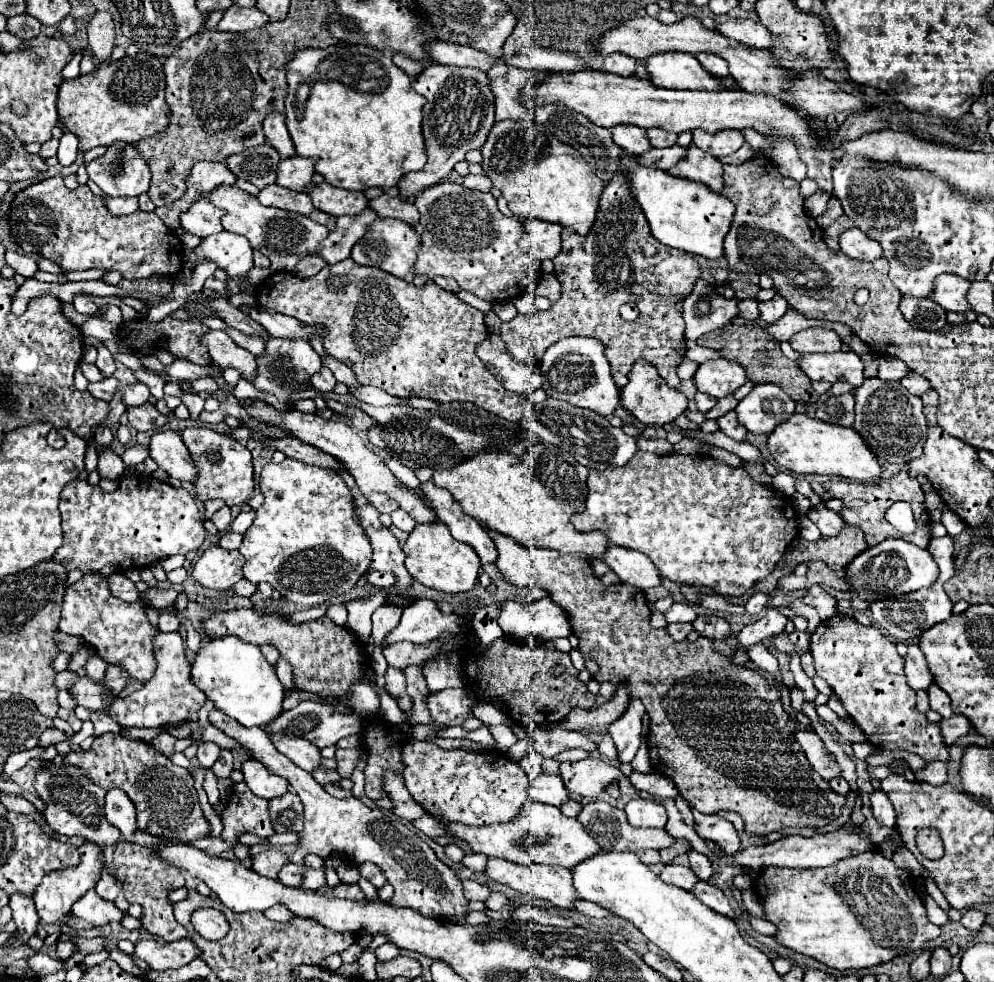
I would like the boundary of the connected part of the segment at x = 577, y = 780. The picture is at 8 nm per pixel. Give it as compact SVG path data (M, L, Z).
M585 758L579 762L563 762L561 778L571 794L583 798L597 798L607 784L621 778L619 766L613 766L605 760Z

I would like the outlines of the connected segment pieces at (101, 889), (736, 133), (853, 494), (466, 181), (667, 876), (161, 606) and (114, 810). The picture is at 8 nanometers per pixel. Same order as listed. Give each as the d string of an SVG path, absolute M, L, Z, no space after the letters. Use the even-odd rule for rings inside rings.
M101 850L101 864L103 864L103 870L101 870L101 878L99 882L95 884L95 892L103 898L103 900L109 900L109 902L115 902L117 894L119 894L119 884L115 880L113 874L109 874L109 868L107 868L107 860L105 860L105 854Z
M693 130L693 144L711 156L727 156L743 146L745 138L741 130L721 130L715 134L707 134L705 130Z
M909 466L901 468L899 474L891 476L891 478L885 478L885 480L877 480L877 482L849 482L849 480L829 480L823 484L825 492L829 492L833 498L839 498L843 502L843 508L841 508L841 518L847 522L847 524L855 524L863 530L865 534L865 540L869 546L875 546L887 538L905 538L907 542L919 546L919 548L927 548L929 540L931 540L931 520L929 520L929 510L925 508L925 494L917 482L917 478L911 478L909 476ZM899 500L905 500L911 504L913 508L913 516L915 516L915 522L917 522L917 528L915 532L911 534L901 534L899 530L895 530L887 520L885 520L885 510L899 502Z
M481 174L481 176L465 176L463 178L463 186L465 188L469 188L469 190L479 190L479 192L489 192L491 188L493 188L493 182L485 176L485 174Z
M675 864L665 866L665 870L661 872L661 880L667 884L673 884L677 888L683 888L683 890L691 890L691 886L697 882L695 874L691 874L691 868L675 866Z
M151 588L151 590L141 592L141 598L143 598L143 602L147 602L149 606L153 606L157 610L165 610L165 608L171 608L175 604L177 592L171 590L171 588L167 588L167 590Z
M119 788L109 790L105 794L105 806L103 806L103 810L105 810L107 822L113 824L115 828L119 828L123 838L131 836L137 830L137 824L135 824L135 806L123 794L123 790L119 790Z

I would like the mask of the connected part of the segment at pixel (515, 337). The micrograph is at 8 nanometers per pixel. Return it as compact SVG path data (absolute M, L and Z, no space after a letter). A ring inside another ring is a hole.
M619 170L599 198L591 234L577 236L575 230L563 228L561 242L563 250L553 258L555 276L563 290L561 298L549 312L535 312L531 316L517 314L511 322L501 324L501 336L511 358L527 366L537 366L545 350L559 338L589 336L601 340L605 346L617 388L627 384L627 374L639 358L653 364L669 388L677 388L679 376L675 370L685 358L685 322L675 304L693 290L701 276L697 260L683 250L659 244L651 236L647 218L631 194L627 174ZM625 302L637 304L637 320L625 322L619 316L619 306Z

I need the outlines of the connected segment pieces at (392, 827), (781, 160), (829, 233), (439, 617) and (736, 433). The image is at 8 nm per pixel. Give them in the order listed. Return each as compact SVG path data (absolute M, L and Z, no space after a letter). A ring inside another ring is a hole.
M221 710L209 712L209 722L225 732L229 738L239 742L243 748L247 748L255 760L265 764L273 774L283 776L295 794L301 798L305 814L303 814L303 830L299 832L299 844L293 854L289 854L291 862L299 862L307 854L317 854L321 858L327 858L331 854L343 854L353 864L373 862L381 868L387 882L395 888L393 906L407 906L413 910L419 910L419 914L427 918L443 918L449 922L461 922L469 914L469 900L463 896L463 884L455 876L455 872L445 866L435 852L429 848L427 842L423 842L417 832L409 830L405 822L395 818L395 814L379 808L369 808L361 804L357 798L345 798L337 800L329 796L321 784L315 782L315 778L305 772L303 768L295 766L287 756L279 754L269 742L263 728L245 728L239 726L233 718L227 718Z
M767 138L767 140L773 148L771 160L777 164L779 172L785 178L793 178L793 180L801 182L807 176L807 166L805 166L805 162L801 162L795 144L791 140L773 140L773 138Z
M841 216L837 222L833 222L833 224L825 230L823 240L825 240L825 244L827 244L831 250L839 250L837 240L839 240L839 234L841 234L843 230L847 230L847 226L853 226L853 222L847 220L847 216Z
M419 598L413 606L403 610L403 616L397 628L387 634L383 646L391 646L395 642L413 642L413 644L427 644L439 638L443 632L471 632L471 618L459 618L457 614L441 614L435 602L427 598Z
M727 412L725 416L721 416L721 418L717 420L717 424L719 424L719 430L721 430L723 434L727 434L729 438L739 440L739 442L745 440L747 428L739 426L739 422L737 422L737 418L735 418L735 412Z

